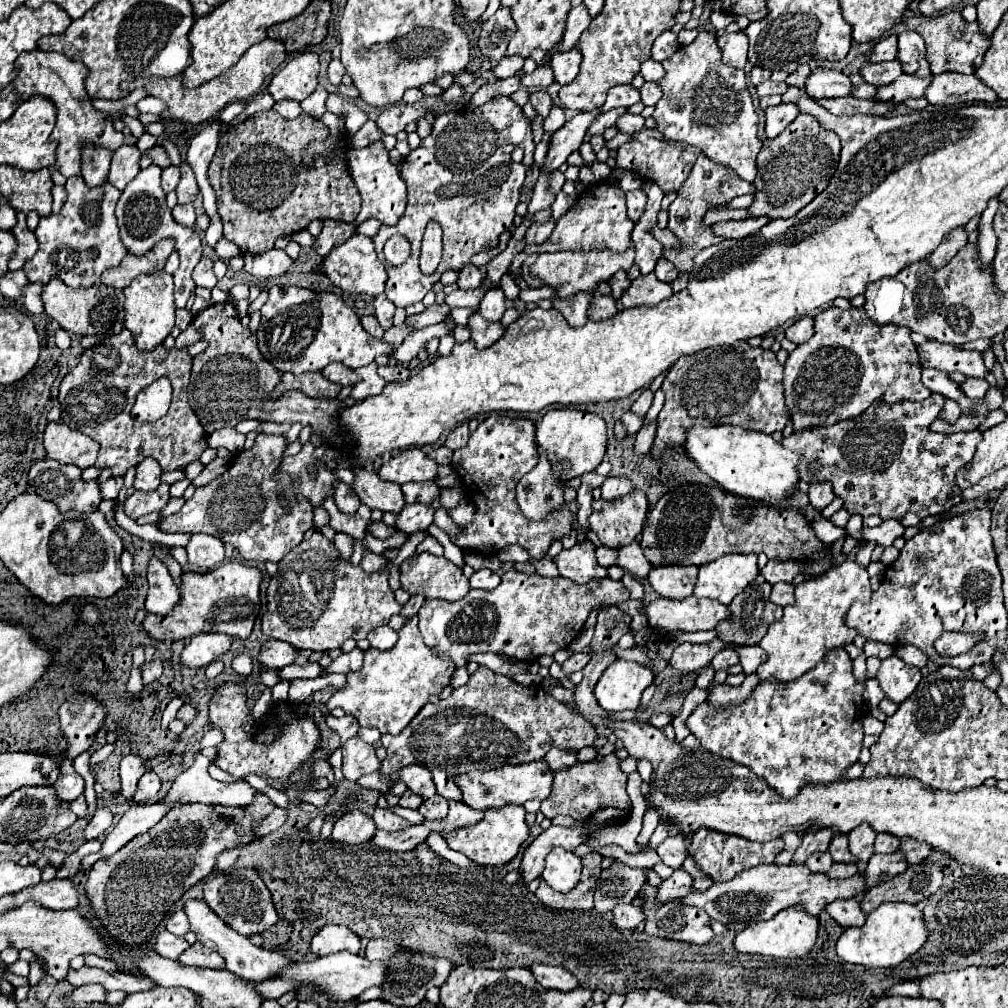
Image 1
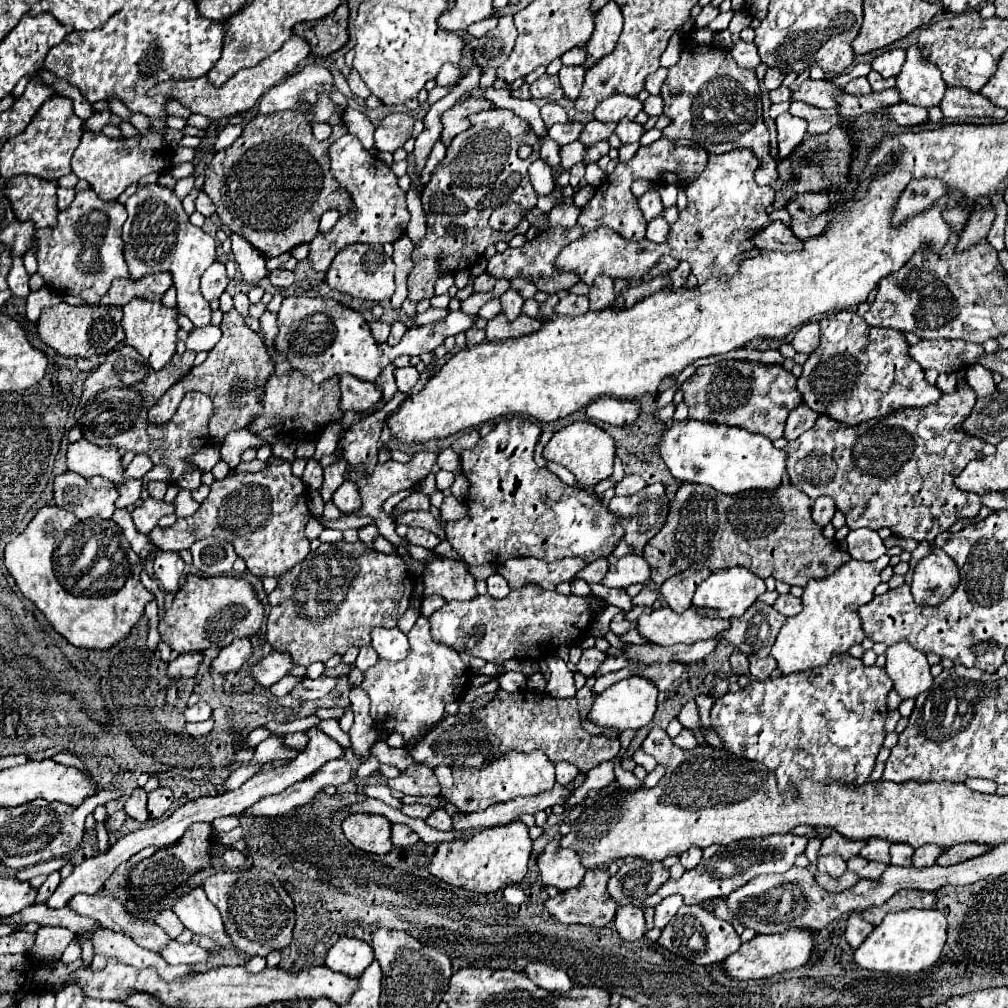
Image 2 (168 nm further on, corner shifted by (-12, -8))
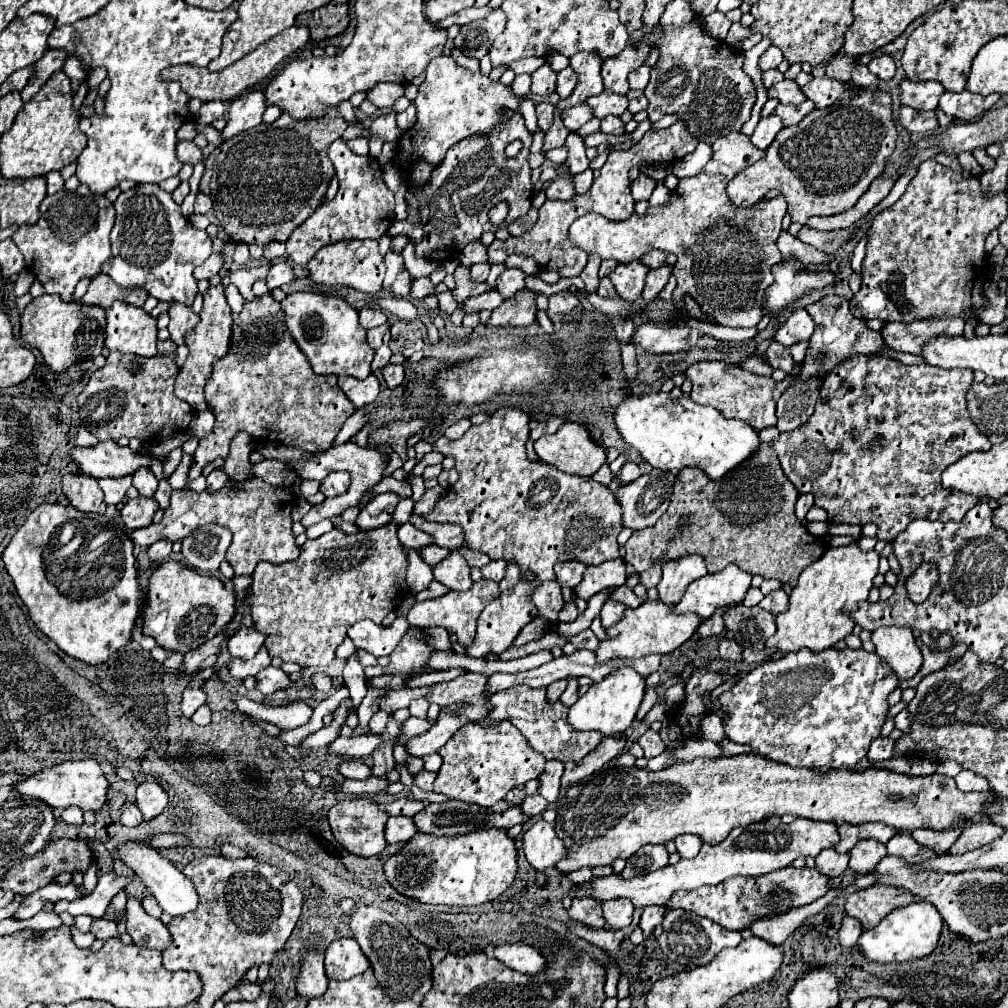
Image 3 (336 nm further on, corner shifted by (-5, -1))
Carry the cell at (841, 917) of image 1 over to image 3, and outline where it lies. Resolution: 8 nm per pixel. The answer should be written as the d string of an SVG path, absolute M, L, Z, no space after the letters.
M845 915L843 923L839 927L839 943L845 945L845 947L853 947L861 933L863 933L863 925L855 917Z

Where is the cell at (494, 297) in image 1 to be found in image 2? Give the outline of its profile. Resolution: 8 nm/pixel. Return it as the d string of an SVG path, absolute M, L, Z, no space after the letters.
M514 288L506 290L506 292L502 294L500 300L502 300L502 312L508 316L508 320L514 320L516 316L520 316L520 312L522 312L522 304L524 304L524 298L520 296L518 290L514 290Z

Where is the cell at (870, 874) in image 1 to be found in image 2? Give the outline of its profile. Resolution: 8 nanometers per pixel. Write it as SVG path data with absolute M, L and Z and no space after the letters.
M928 844L928 846L922 846L916 850L914 854L914 860L912 860L912 866L914 868L928 868L932 864L936 864L938 856L944 852L944 848L938 848L936 844Z

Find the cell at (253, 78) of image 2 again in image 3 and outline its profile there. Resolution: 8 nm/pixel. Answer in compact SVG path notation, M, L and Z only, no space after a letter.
M289 27L285 31L281 31L279 35L271 37L269 41L265 41L263 45L259 45L255 51L251 51L247 57L239 59L237 63L229 65L227 69L219 71L219 73L211 73L205 67L191 67L191 65L177 65L177 67L169 67L161 73L163 81L177 81L181 85L181 91L185 91L189 97L195 97L203 103L209 101L233 101L235 97L241 97L247 89L253 89L257 83L265 81L275 69L277 65L281 65L289 55L293 55L295 51L303 49L309 43L309 29L307 27Z

